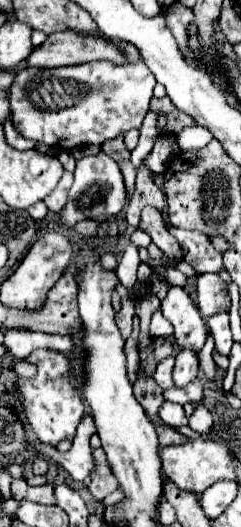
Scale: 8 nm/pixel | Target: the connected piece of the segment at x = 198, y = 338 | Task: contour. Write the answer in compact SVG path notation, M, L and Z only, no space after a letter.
M169 286L167 296L161 302L163 316L173 324L175 344L199 352L207 340L207 326L191 300L191 294L183 286Z

